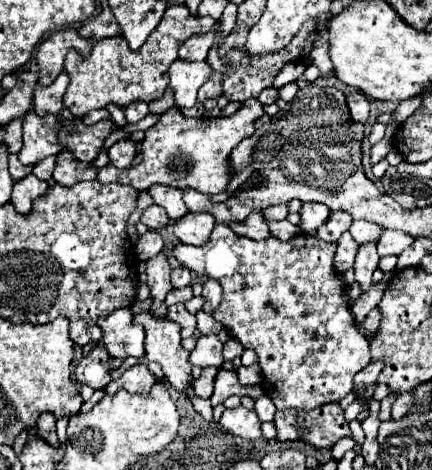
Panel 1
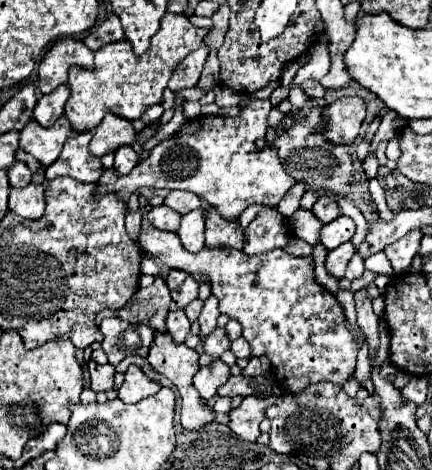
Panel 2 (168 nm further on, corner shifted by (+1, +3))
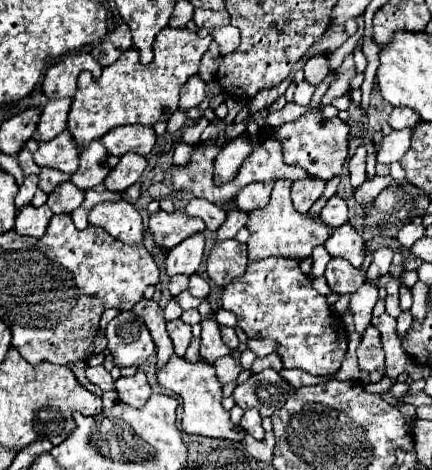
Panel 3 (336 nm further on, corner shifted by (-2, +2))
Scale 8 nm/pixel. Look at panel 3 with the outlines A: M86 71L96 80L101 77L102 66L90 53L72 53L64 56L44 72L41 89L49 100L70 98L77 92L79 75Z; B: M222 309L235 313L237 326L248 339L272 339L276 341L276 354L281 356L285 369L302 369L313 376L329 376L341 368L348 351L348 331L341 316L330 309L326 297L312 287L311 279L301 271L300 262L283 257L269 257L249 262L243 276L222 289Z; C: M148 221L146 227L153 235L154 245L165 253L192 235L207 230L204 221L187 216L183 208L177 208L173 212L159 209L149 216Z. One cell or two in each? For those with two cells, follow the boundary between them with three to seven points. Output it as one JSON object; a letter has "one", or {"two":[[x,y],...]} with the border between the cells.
{"A":"one","B":"one","C":"one"}

